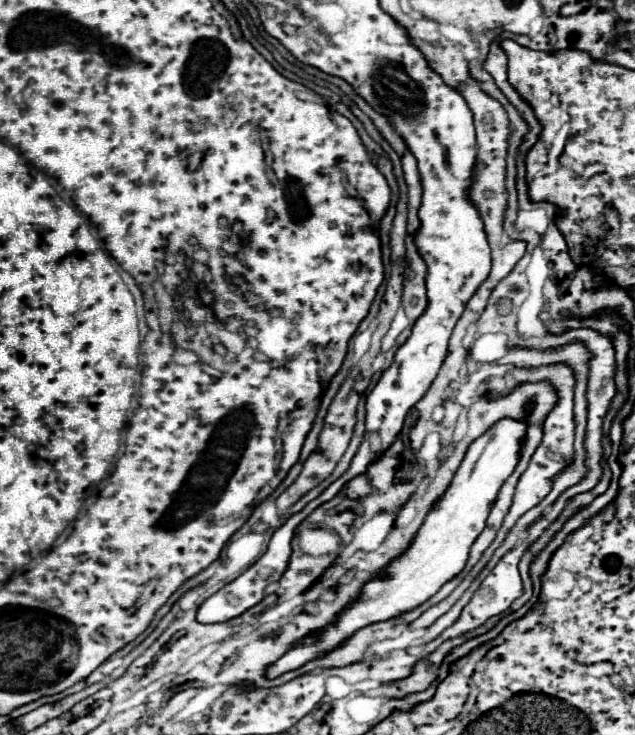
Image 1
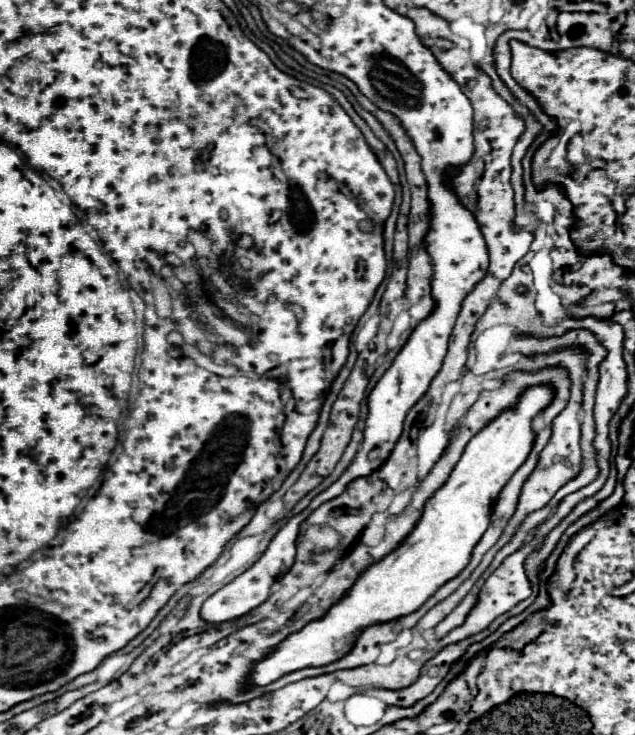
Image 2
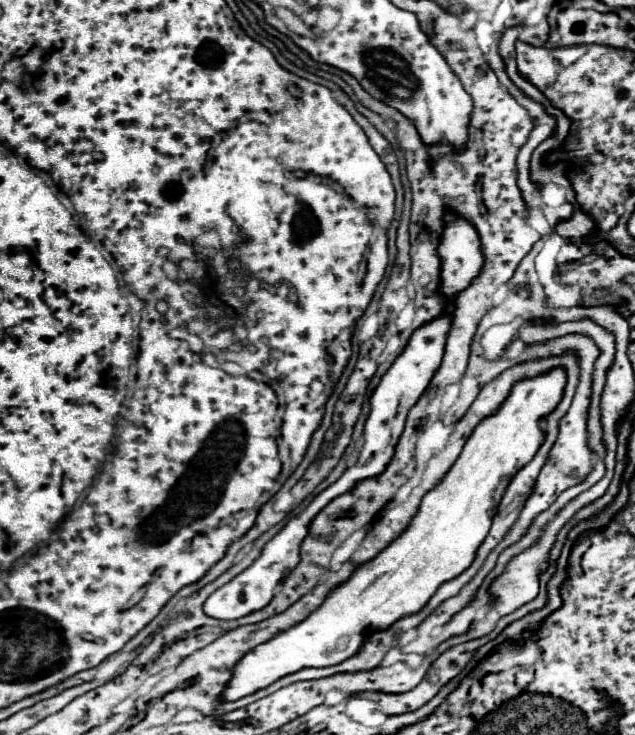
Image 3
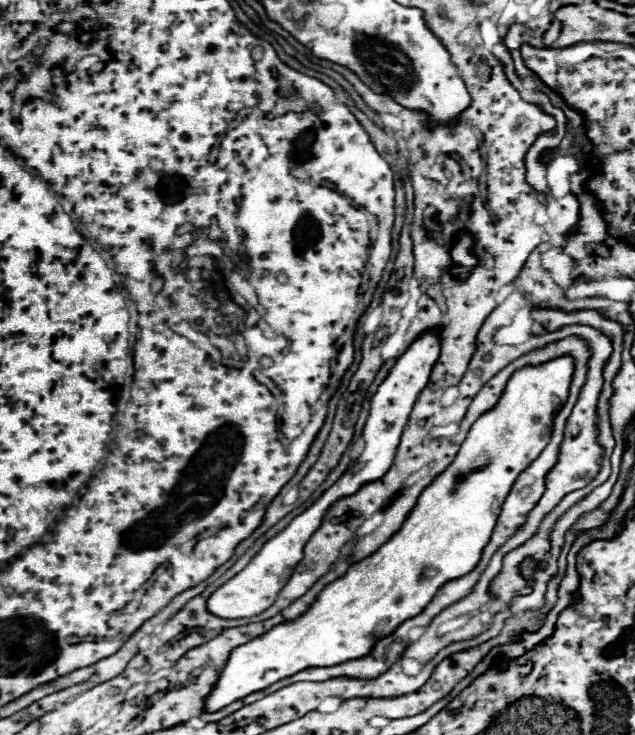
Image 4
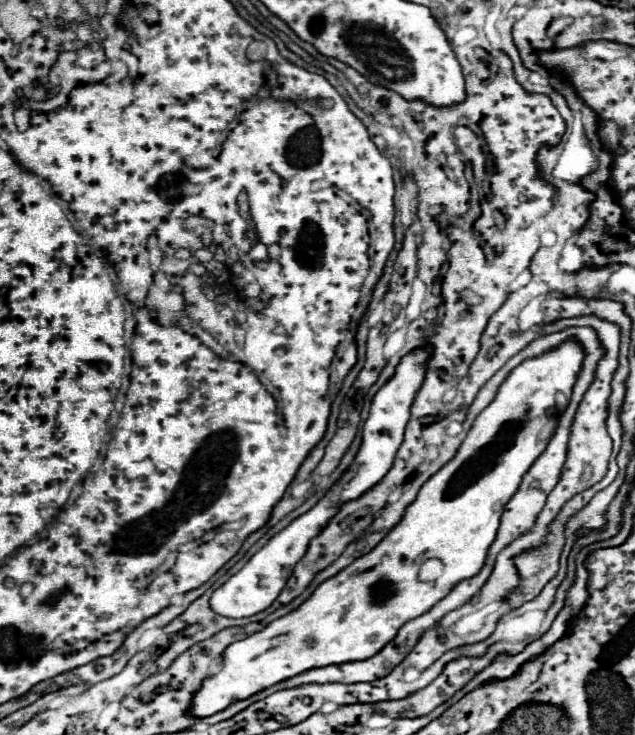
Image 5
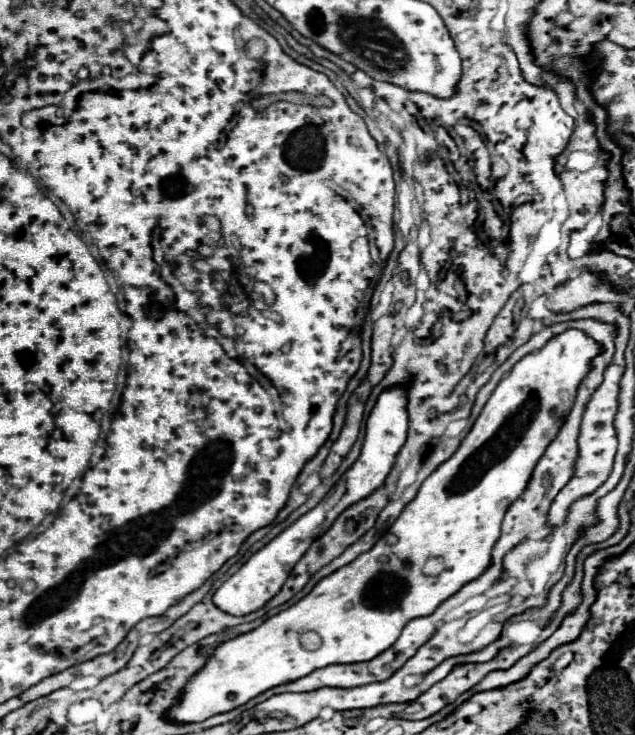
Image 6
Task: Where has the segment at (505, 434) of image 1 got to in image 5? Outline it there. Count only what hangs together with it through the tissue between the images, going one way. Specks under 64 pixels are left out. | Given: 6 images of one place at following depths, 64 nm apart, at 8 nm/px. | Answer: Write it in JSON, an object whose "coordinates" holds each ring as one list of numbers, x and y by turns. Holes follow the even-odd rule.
{"coordinates":[[568,340,558,348,538,358,524,360,520,366,516,366,506,382,500,386,492,404,474,420,456,456,420,488,418,498,406,508,400,524,392,528,392,532,388,532,386,538,372,552,360,556,334,578,322,582,298,610,270,622,264,630,236,644,230,644,224,650,224,668,204,680,200,692,196,692,196,696,192,698,190,714,196,718,212,716,236,700,244,700,276,682,292,678,310,668,366,660,374,656,384,644,388,644,402,624,428,612,440,598,450,592,454,584,474,576,482,568,488,546,496,538,506,502,518,490,526,470,546,450,558,426,560,410,568,406,572,386,582,366,582,358,584,354,580,344,576,340],[428,558,438,558,444,564,444,574,434,582,418,582,420,562,426,562]]}

